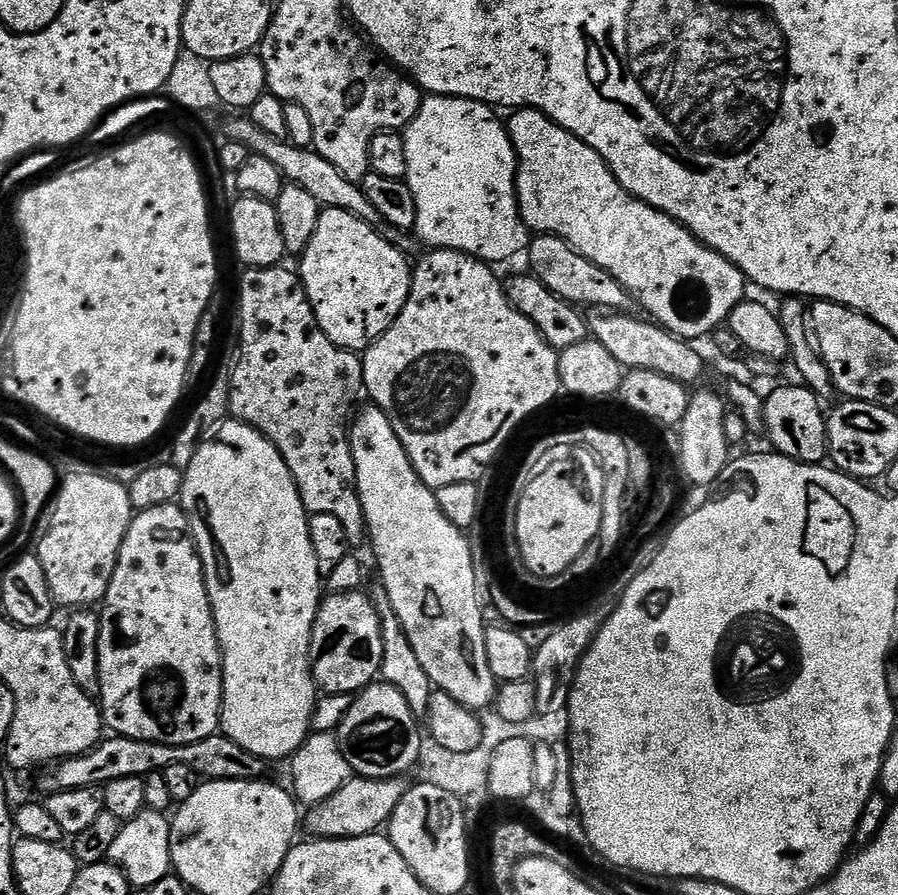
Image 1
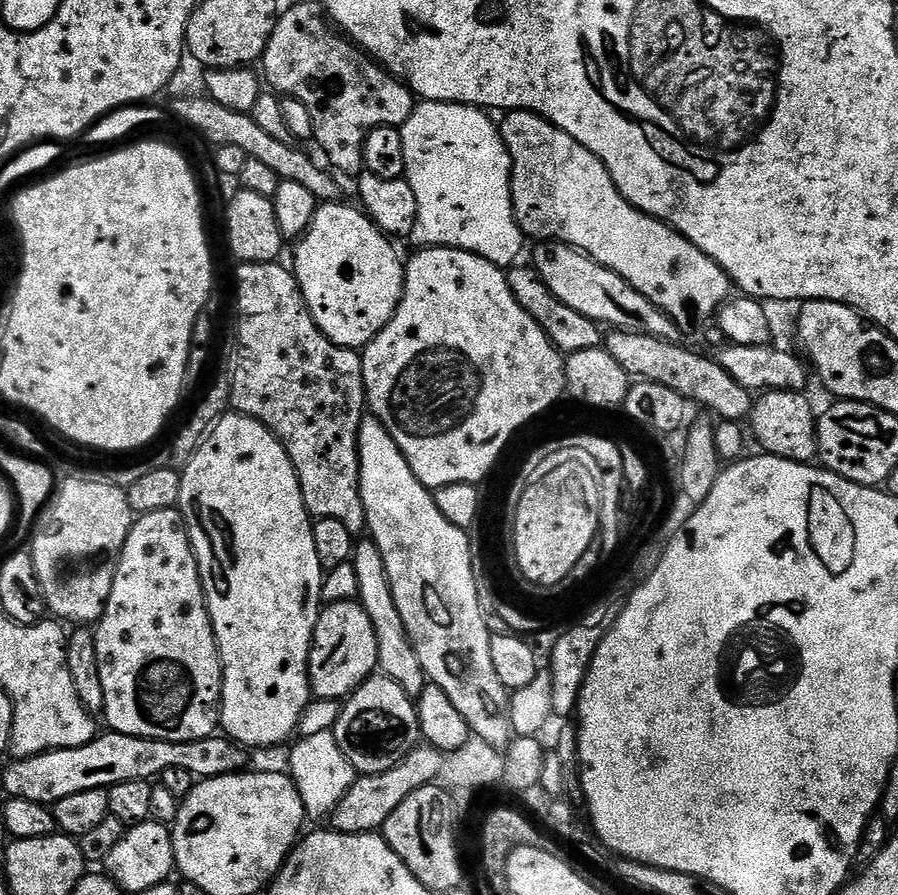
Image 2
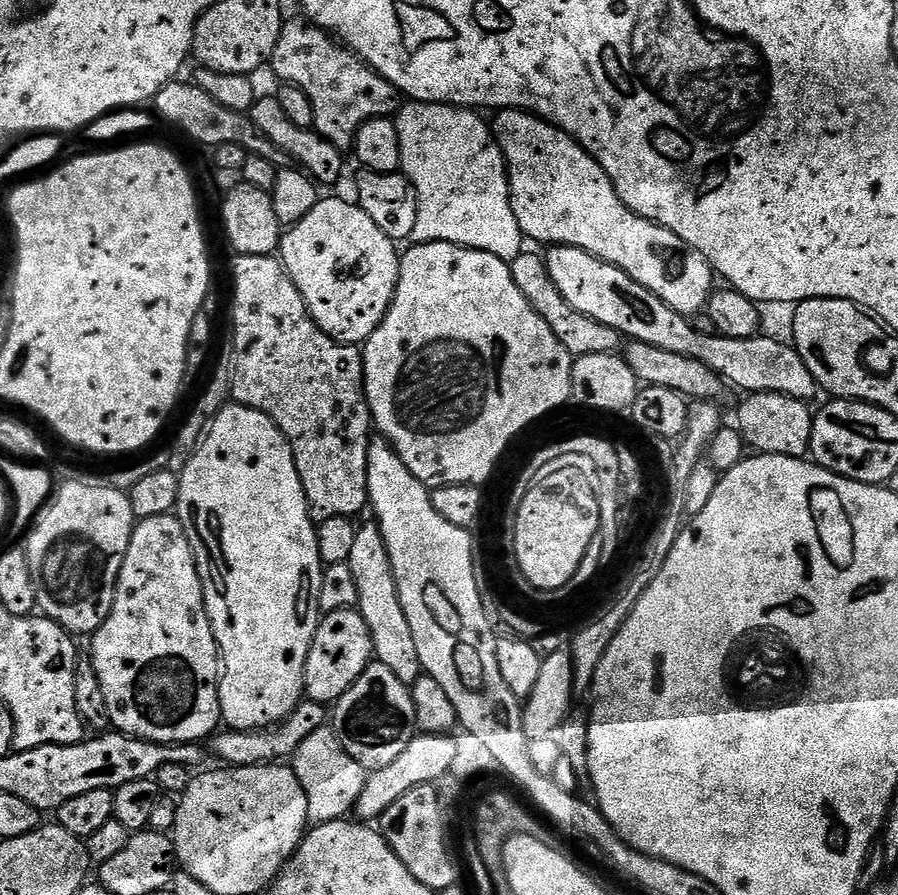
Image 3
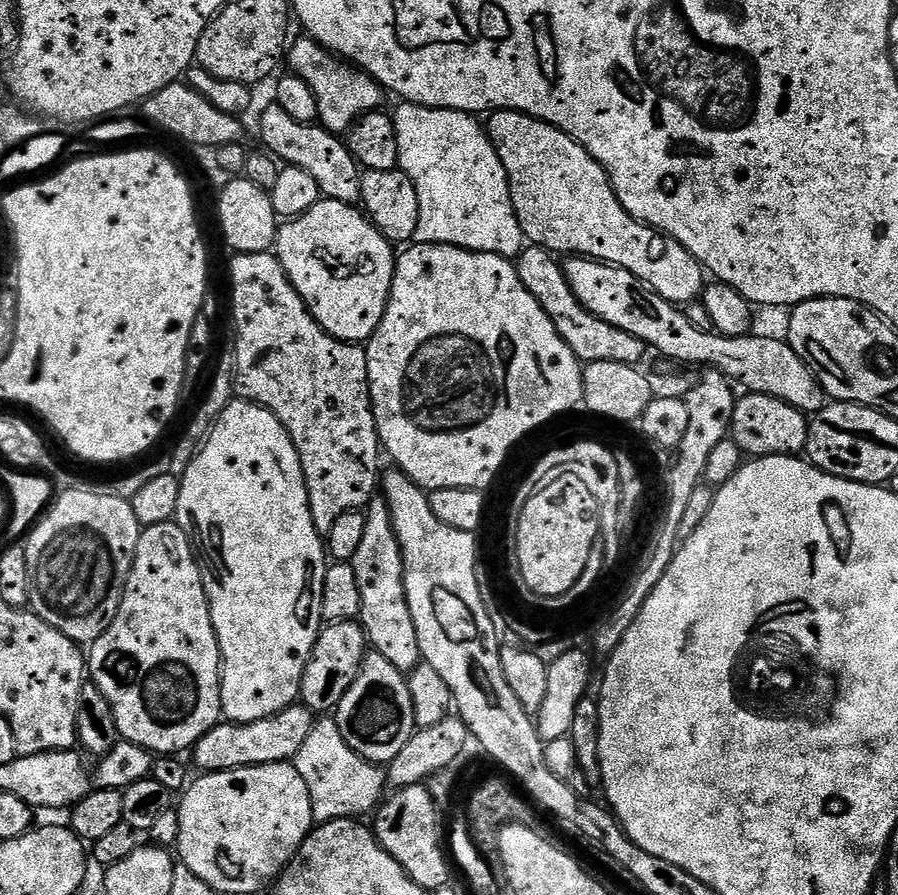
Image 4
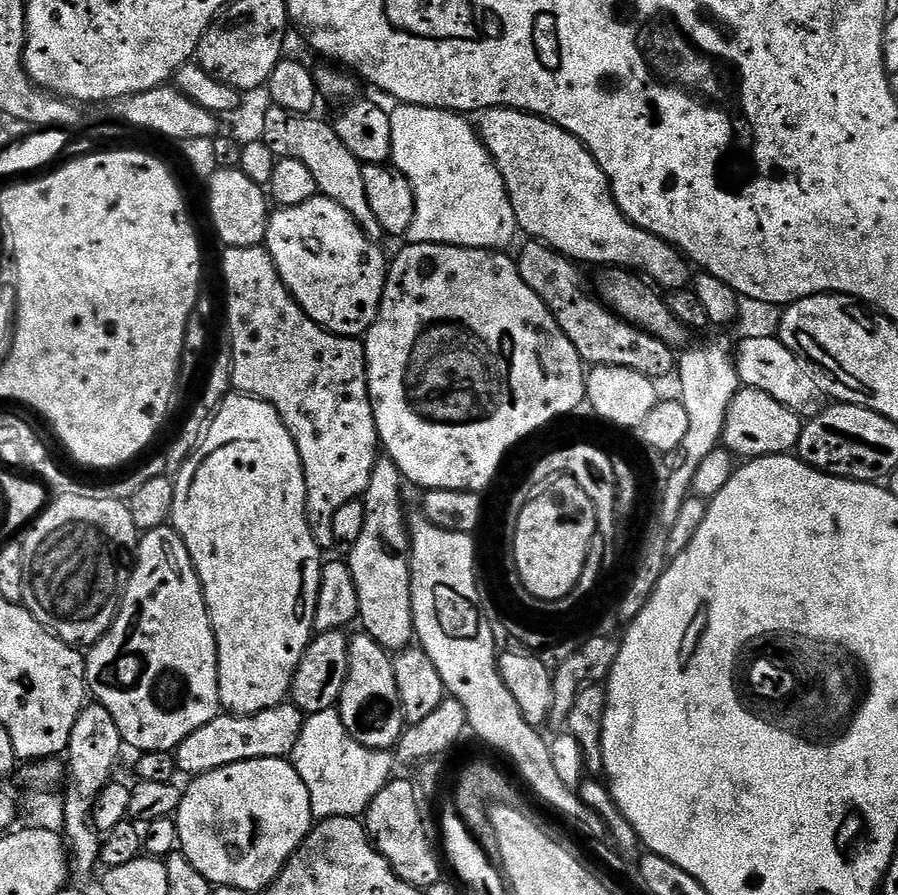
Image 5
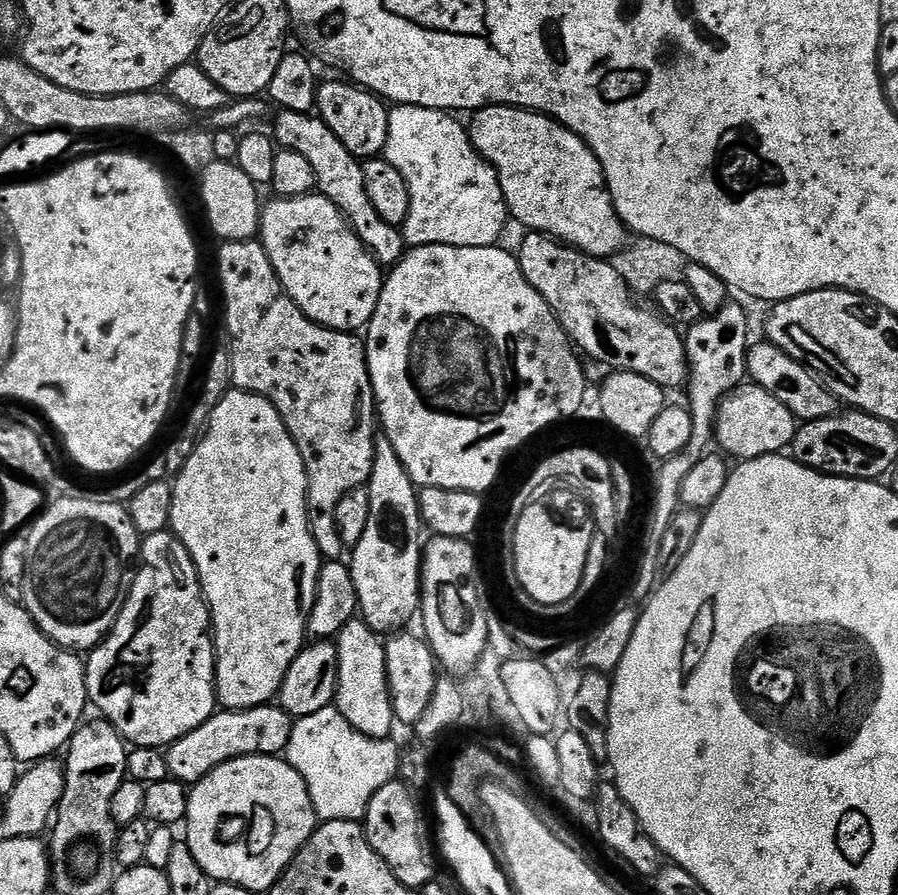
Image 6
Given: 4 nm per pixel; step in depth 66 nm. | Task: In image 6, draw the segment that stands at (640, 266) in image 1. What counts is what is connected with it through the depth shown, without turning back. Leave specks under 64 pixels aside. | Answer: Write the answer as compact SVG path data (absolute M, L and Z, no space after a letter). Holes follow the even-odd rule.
M506 104L479 109L471 120L472 124L467 125L468 137L498 174L511 219L522 222L531 231L553 236L561 244L569 244L588 256L611 258L629 247L630 233L616 212L602 166L580 137L550 116L529 112L527 108L509 108Z

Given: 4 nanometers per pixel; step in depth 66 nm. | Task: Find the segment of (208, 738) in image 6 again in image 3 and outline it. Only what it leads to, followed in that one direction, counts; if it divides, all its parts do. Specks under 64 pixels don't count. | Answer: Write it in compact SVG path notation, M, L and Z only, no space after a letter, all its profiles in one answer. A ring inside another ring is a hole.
M307 698L301 699L290 715L280 724L270 728L261 728L258 732L233 732L220 730L211 737L212 752L220 759L221 765L230 768L254 768L257 764L291 761L292 755L314 734L314 730L322 730L329 723L330 712L327 707Z

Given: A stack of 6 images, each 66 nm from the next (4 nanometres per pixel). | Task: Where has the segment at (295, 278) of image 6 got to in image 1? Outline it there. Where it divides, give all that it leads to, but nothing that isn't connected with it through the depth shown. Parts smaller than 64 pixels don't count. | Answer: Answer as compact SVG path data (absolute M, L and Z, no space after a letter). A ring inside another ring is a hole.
M337 208L323 209L314 229L314 238L306 246L304 255L299 257L298 275L304 284L308 300L316 315L318 326L330 338L330 342L350 352L363 353L398 318L402 306L406 306L412 289L412 268L409 257L395 244L381 236L366 222L346 214Z

